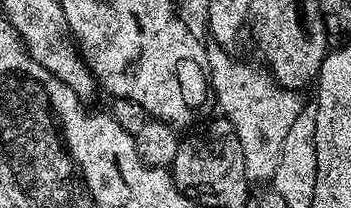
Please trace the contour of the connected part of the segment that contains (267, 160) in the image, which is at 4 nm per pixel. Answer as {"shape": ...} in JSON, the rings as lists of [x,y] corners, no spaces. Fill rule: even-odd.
{"shape":[[[225,48],[209,50],[209,81],[211,94],[223,117],[235,128],[239,144],[243,144],[245,171],[250,183],[268,183],[279,168],[279,156],[283,140],[295,116],[299,116],[303,98],[296,90],[284,90],[273,81],[273,75],[260,65],[248,66],[245,62],[236,62],[230,51]]]}

